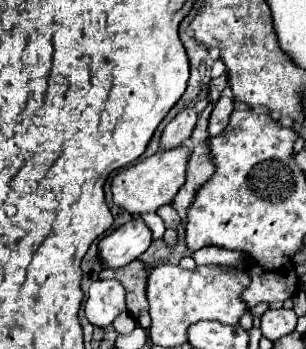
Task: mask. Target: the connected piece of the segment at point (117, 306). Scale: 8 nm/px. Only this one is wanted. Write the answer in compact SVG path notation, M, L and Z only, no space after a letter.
M95 280L85 300L85 314L93 326L109 326L125 310L125 288L119 280Z

